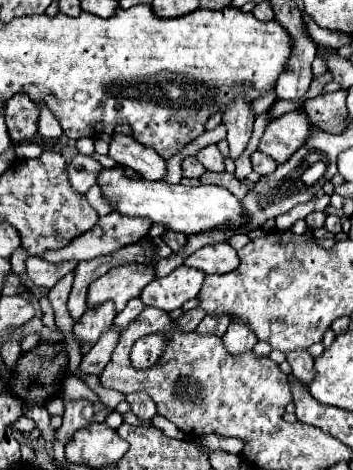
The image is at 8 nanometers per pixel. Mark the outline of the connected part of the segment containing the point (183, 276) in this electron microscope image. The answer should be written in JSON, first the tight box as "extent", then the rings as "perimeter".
{"extent":[141,265,205,311],"perimeter":[[[181,265],[173,269],[167,277],[151,281],[141,291],[141,299],[145,305],[153,305],[163,311],[179,309],[185,301],[197,297],[203,277],[205,277],[203,271]]]}

